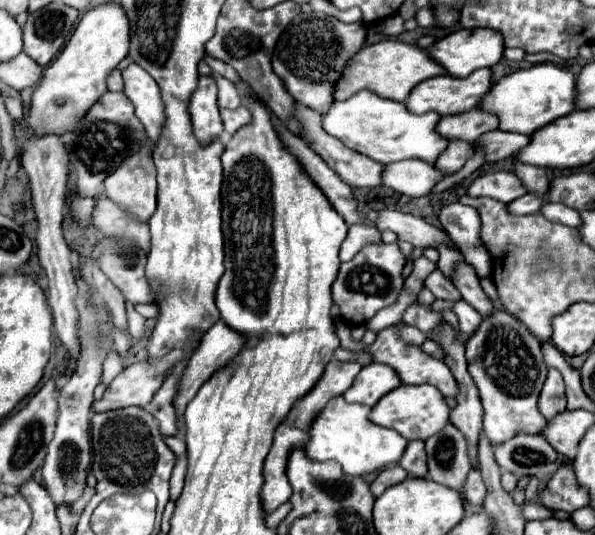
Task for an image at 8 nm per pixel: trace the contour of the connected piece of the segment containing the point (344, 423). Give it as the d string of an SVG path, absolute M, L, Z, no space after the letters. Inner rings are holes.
M336 395L326 403L326 407L310 423L304 451L310 459L316 459L316 461L328 461L328 459L338 461L346 475L368 475L376 469L396 465L406 445L408 441L400 433L374 425L368 419L366 405L346 403L342 395Z

